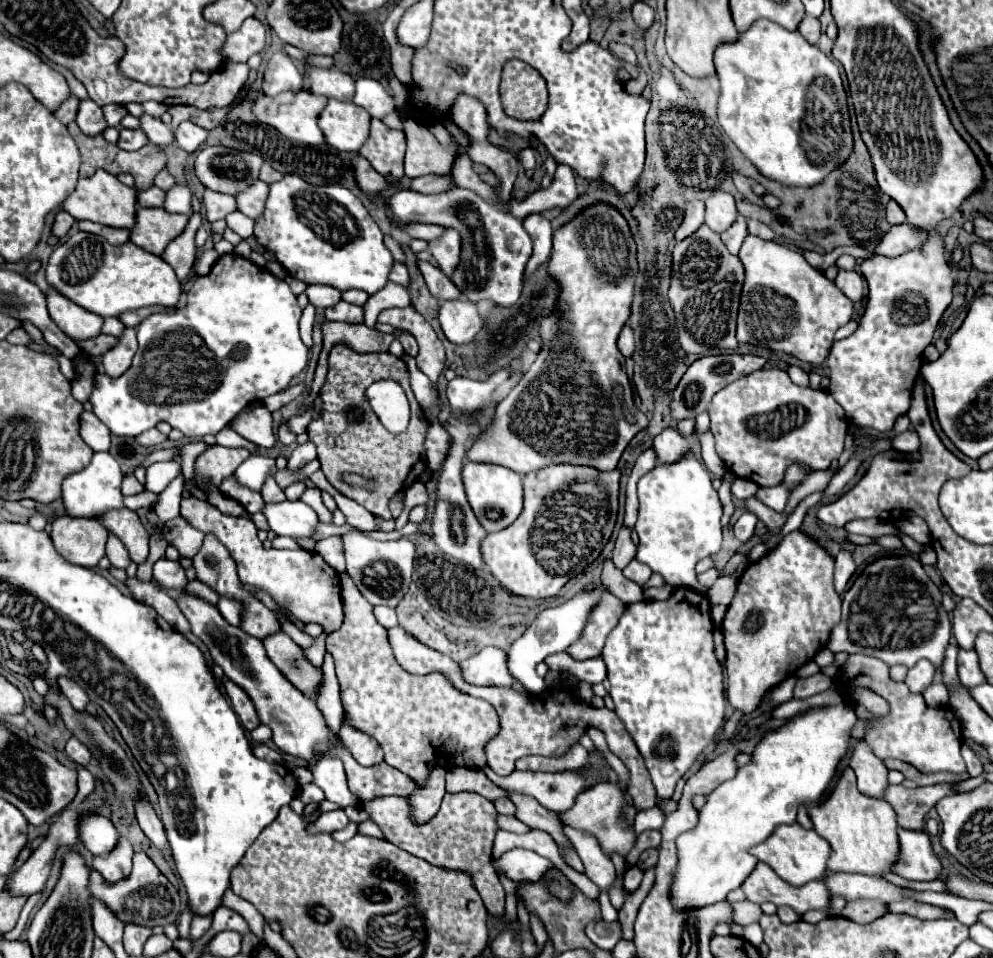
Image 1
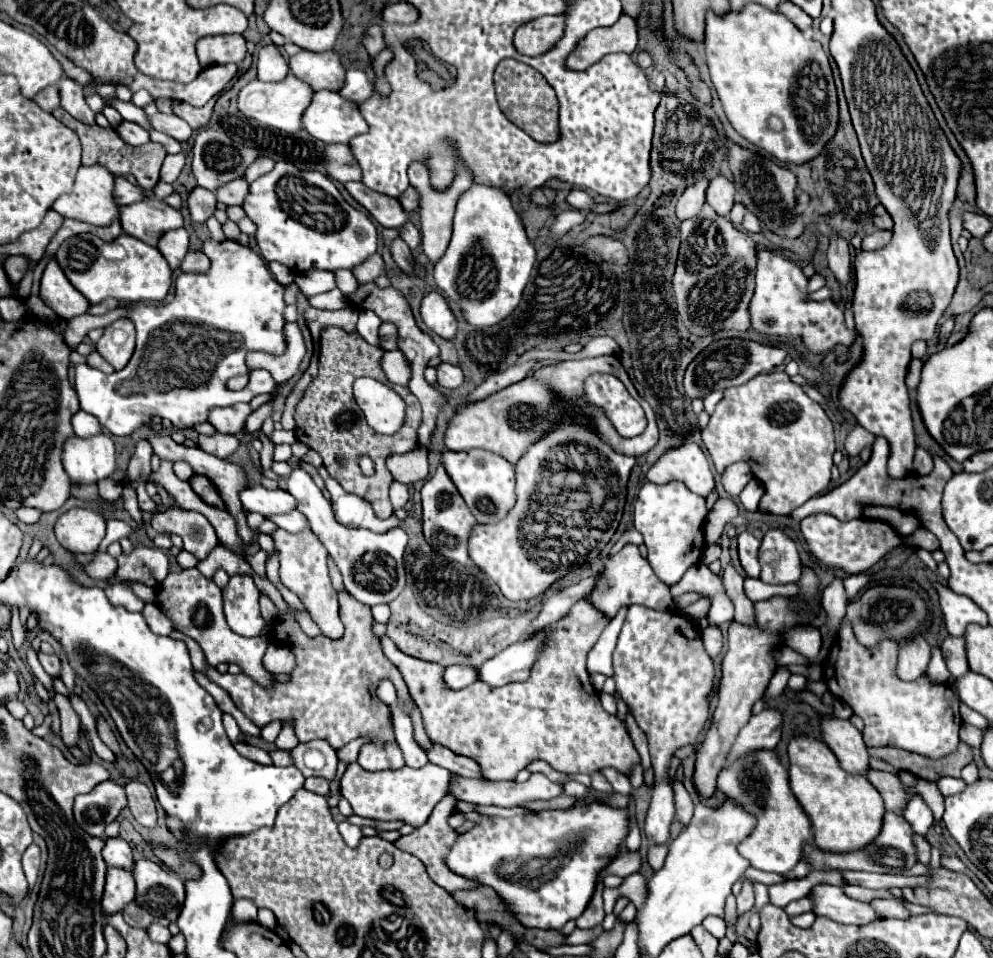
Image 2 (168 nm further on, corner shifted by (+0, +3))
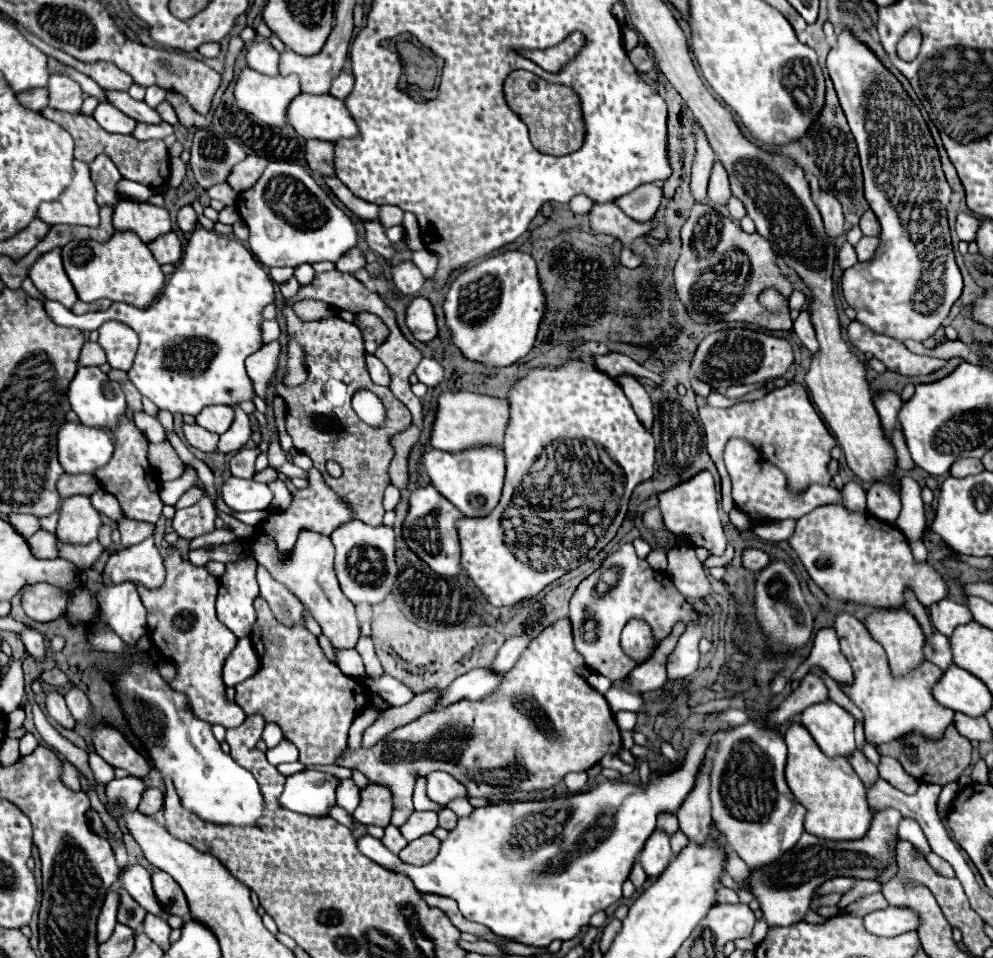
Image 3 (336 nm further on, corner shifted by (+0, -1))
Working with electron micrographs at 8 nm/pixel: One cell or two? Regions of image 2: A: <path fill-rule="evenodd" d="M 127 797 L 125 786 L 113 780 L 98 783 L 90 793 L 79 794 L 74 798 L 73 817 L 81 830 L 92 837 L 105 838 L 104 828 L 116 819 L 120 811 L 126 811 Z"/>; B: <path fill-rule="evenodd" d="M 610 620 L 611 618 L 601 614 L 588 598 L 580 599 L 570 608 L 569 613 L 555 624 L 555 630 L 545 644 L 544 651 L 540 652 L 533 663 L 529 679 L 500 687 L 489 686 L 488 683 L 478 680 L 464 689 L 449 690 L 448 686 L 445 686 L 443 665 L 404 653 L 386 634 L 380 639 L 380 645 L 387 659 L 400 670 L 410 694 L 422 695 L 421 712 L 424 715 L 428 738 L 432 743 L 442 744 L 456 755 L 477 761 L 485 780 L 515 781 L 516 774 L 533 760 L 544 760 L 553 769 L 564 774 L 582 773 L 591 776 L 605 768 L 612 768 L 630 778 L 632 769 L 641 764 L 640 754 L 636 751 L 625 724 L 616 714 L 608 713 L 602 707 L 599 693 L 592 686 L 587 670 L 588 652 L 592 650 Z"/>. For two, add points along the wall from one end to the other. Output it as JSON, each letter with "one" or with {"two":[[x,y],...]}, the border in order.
{"A":"one","B":"one"}

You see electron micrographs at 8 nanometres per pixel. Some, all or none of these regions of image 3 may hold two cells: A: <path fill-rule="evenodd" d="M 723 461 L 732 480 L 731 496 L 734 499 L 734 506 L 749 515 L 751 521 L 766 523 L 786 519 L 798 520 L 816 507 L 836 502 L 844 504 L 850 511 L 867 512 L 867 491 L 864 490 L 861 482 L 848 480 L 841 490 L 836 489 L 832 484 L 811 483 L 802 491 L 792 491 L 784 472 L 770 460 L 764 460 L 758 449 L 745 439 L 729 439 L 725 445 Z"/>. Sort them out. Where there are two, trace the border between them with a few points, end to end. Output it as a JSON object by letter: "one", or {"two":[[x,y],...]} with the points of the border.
{"A":"one"}

